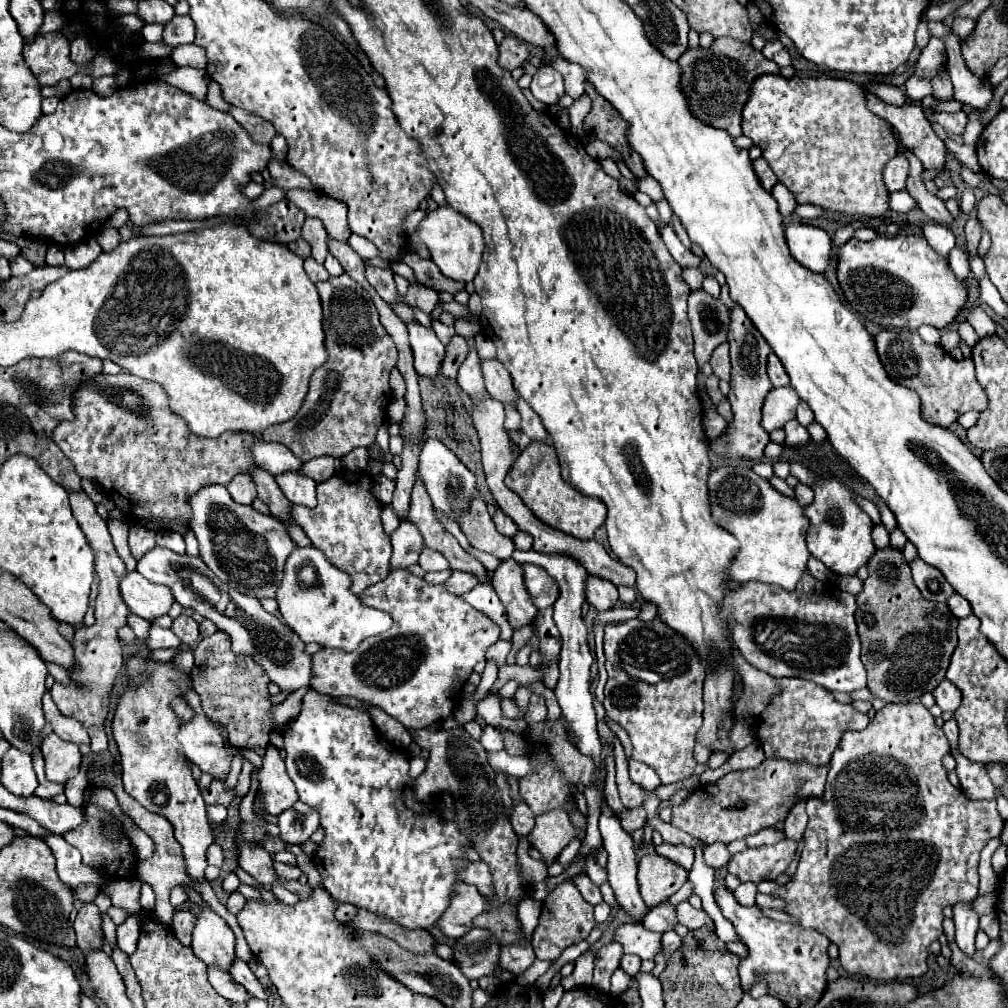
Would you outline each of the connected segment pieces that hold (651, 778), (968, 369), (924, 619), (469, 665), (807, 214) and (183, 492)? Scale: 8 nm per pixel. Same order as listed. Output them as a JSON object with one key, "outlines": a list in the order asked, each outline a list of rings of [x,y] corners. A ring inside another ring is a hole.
{"outlines":[[[[631,760],[629,762],[629,774],[631,774],[631,780],[635,784],[639,784],[643,790],[655,790],[657,786],[661,786],[661,780],[659,780],[657,772],[643,762]]],[[[883,330],[875,336],[875,342],[877,342],[879,358],[881,358],[887,374],[889,374],[889,378],[893,378],[897,384],[901,384],[905,388],[915,390],[921,396],[921,412],[923,412],[925,420],[929,420],[931,424],[949,428],[961,414],[965,414],[969,410],[983,412],[989,406],[987,392],[981,388],[981,384],[975,378],[973,360],[955,360],[941,346],[923,342],[921,336],[917,332],[911,332],[911,330]]],[[[883,548],[877,550],[869,564],[869,578],[863,590],[857,594],[857,628],[861,638],[861,662],[867,670],[867,688],[885,702],[913,702],[921,694],[935,690],[935,686],[945,678],[951,654],[957,646],[957,618],[949,612],[947,604],[929,602],[921,596],[919,588],[911,580],[911,568],[903,558],[901,550]]],[[[417,564],[411,566],[409,570],[395,568],[387,580],[375,586],[369,586],[359,596],[365,604],[391,614],[393,628],[377,638],[365,640],[353,652],[341,652],[337,648],[321,648],[319,652],[315,652],[311,656],[313,660],[311,688],[315,692],[321,692],[333,698],[353,696],[357,700],[371,702],[373,706],[383,708],[389,716],[399,720],[405,728],[427,728],[453,716],[463,682],[467,682],[469,676],[473,674],[473,666],[485,660],[485,650],[499,640],[499,626],[491,622],[483,612],[463,602],[459,596],[451,596],[451,592],[447,592],[443,584],[437,584],[437,586],[427,584],[423,580],[427,572],[423,572],[423,568],[419,568]]],[[[801,204],[793,210],[793,214],[801,220],[809,220],[809,218],[817,218],[817,216],[823,216],[825,210],[821,210],[819,206],[813,206],[813,204]]],[[[121,372],[117,376],[107,376],[107,374],[99,374],[95,376],[93,380],[89,380],[87,384],[81,384],[79,390],[75,392],[75,420],[73,422],[59,422],[59,426],[55,428],[53,432],[53,442],[63,450],[63,454],[71,460],[71,464],[75,466],[75,472],[81,476],[81,478],[87,478],[91,482],[99,482],[103,492],[115,502],[115,506],[119,506],[123,512],[131,512],[133,516],[145,516],[145,518],[161,518],[161,520],[171,520],[171,518],[181,518],[181,516],[191,516],[191,510],[189,510],[189,504],[187,504],[187,498],[189,494],[197,492],[197,488],[201,486],[207,486],[207,484],[223,484],[227,486],[231,482],[233,476],[241,474],[243,468],[257,468],[255,460],[253,460],[253,454],[251,454],[251,446],[255,444],[255,434],[251,432],[225,432],[221,434],[219,438],[205,438],[205,436],[197,436],[189,430],[189,426],[185,424],[185,420],[181,420],[181,416],[177,416],[175,412],[171,412],[169,408],[169,400],[167,400],[167,392],[155,384],[155,382],[147,382],[147,380],[141,380],[133,374],[127,374],[127,372]]]]}

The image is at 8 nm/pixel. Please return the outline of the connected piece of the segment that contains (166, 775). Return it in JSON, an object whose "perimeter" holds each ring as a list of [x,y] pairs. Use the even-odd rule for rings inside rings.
{"perimeter":[[[131,656],[125,666],[129,680],[141,678],[143,674],[147,674],[147,678],[137,686],[127,682],[127,688],[117,700],[115,716],[111,722],[111,732],[121,754],[121,768],[125,770],[121,776],[123,788],[149,812],[161,814],[173,824],[177,842],[183,846],[189,876],[195,880],[203,880],[207,868],[205,852],[213,842],[213,830],[207,820],[201,790],[191,776],[187,756],[177,744],[181,720],[169,706],[173,698],[183,698],[185,690],[193,688],[193,680],[189,674],[177,670],[173,662],[153,664],[149,662],[149,658]]]}

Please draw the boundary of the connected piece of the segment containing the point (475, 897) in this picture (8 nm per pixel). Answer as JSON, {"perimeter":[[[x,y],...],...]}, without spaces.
{"perimeter":[[[457,884],[451,906],[439,920],[439,928],[449,936],[449,938],[461,938],[473,928],[473,918],[485,912],[487,900],[479,894],[477,888],[469,884]]]}

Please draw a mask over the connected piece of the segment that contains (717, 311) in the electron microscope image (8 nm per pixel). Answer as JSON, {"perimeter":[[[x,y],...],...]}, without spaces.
{"perimeter":[[[705,290],[691,292],[689,322],[693,326],[695,360],[697,364],[705,364],[713,348],[717,348],[717,344],[727,340],[729,308],[719,298],[709,296]]]}

